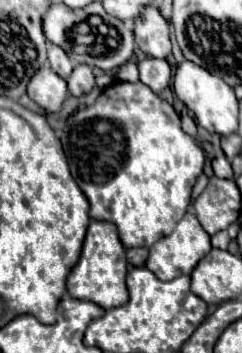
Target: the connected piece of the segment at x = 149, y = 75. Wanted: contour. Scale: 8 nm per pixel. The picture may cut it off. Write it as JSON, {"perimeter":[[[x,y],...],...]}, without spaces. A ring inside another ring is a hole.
{"perimeter":[[[144,58],[142,62],[138,62],[138,70],[140,70],[140,80],[156,94],[160,94],[166,86],[170,86],[172,80],[172,70],[170,64],[166,60],[158,60],[158,58]]]}

